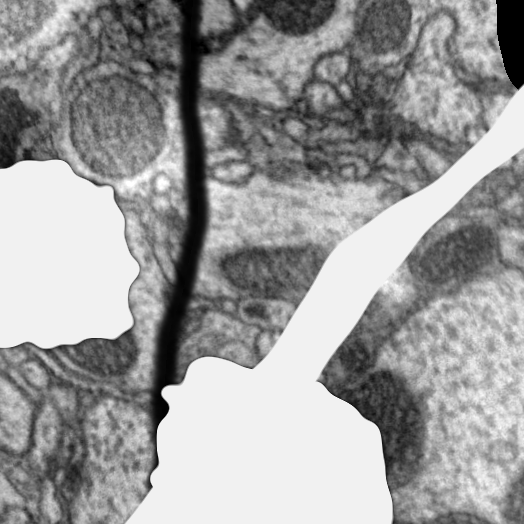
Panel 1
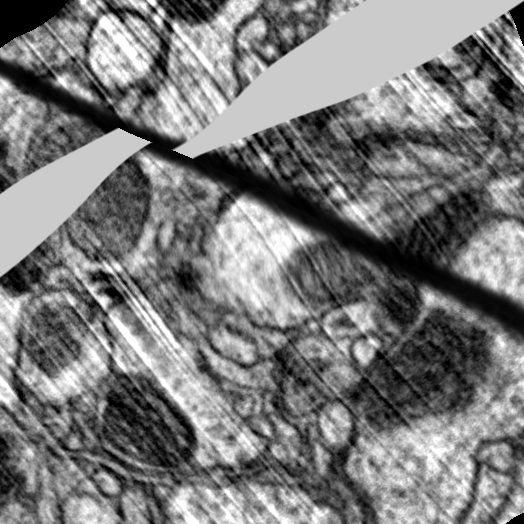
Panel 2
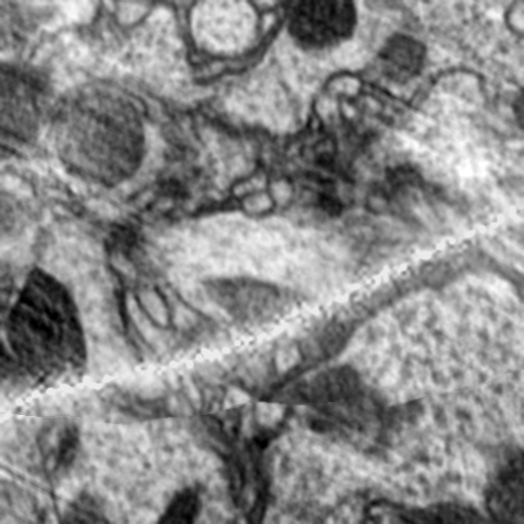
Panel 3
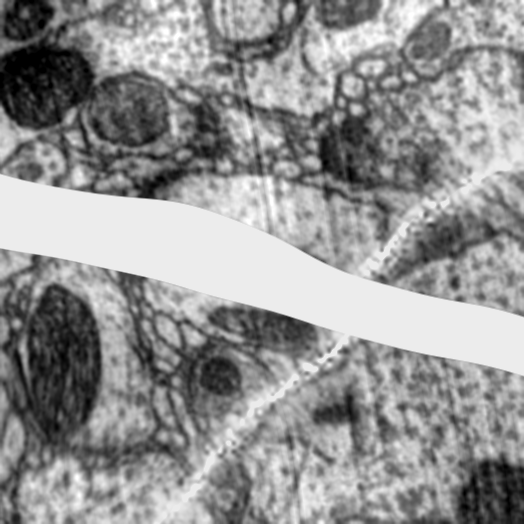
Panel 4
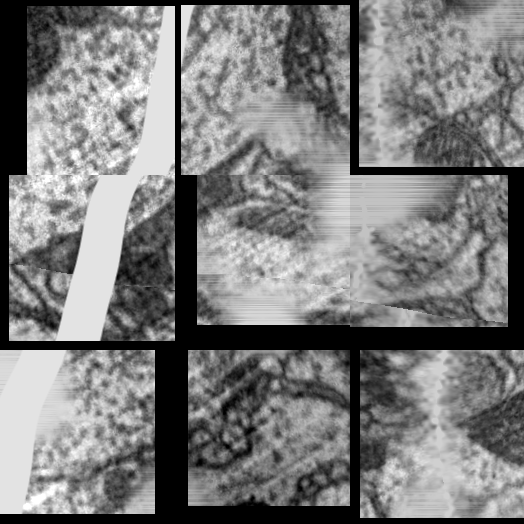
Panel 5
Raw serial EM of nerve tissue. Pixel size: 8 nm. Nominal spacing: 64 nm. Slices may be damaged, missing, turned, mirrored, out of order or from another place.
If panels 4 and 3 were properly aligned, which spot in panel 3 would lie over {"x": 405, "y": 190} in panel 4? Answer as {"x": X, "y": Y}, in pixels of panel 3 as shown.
{"x": 375, "y": 214}

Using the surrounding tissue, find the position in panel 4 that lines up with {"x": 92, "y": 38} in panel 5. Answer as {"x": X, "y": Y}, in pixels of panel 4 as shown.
{"x": 419, "y": 506}

